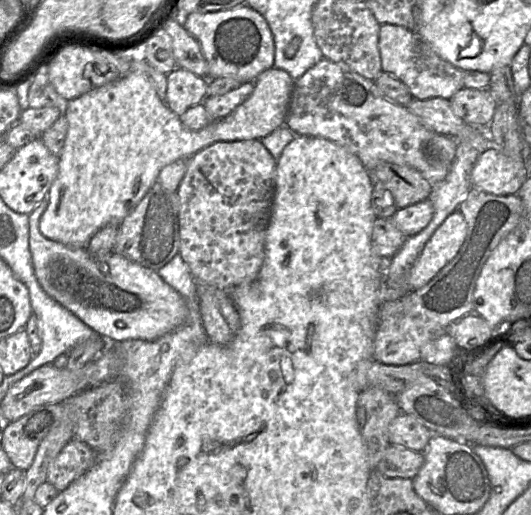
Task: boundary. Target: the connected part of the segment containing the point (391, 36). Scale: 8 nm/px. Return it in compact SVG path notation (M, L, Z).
M391 24L380 25L378 47L382 71L400 80L413 99L443 98L449 100L464 88L466 72L443 60L414 31Z

